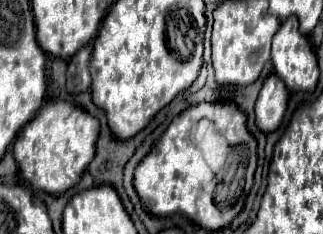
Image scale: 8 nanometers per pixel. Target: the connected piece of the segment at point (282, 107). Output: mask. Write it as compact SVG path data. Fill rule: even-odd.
M270 75L264 81L256 101L256 127L262 133L276 131L286 113L286 105L288 89L284 87L284 83L280 83L280 79L276 79L276 75Z

